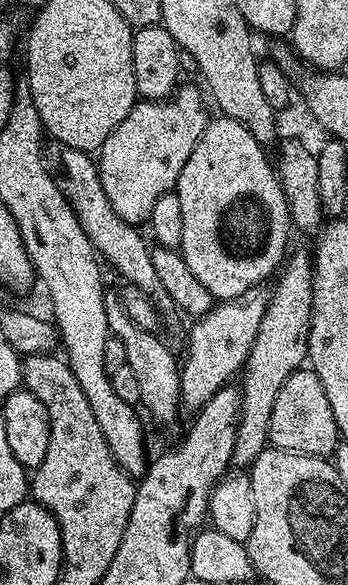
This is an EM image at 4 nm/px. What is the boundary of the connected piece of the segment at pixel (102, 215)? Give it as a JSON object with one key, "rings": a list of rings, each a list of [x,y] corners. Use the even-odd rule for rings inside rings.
{"rings":[[[49,143],[46,148],[46,163],[54,173],[68,205],[76,212],[78,222],[96,247],[97,253],[120,274],[121,281],[138,286],[138,290],[145,292],[157,309],[165,310],[173,307],[170,294],[162,290],[162,282],[158,282],[158,273],[154,271],[152,248],[149,241],[140,237],[141,229],[126,221],[110,206],[110,198],[106,198],[106,190],[102,190],[102,180],[97,161],[91,155],[74,146]]]}

